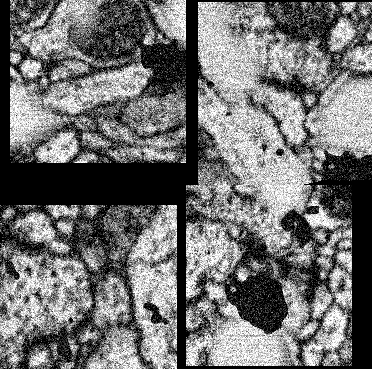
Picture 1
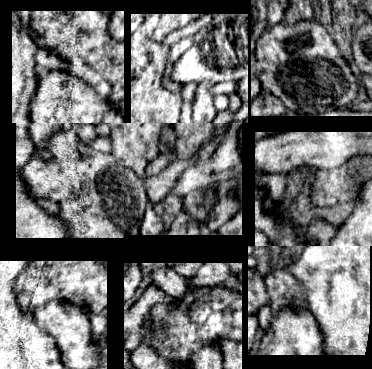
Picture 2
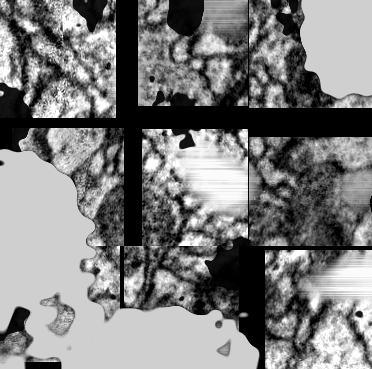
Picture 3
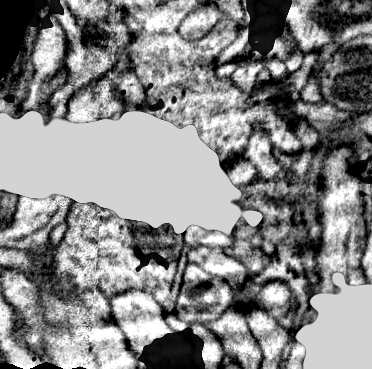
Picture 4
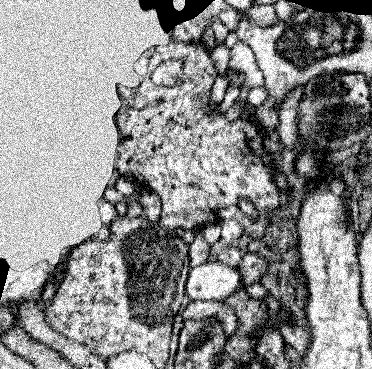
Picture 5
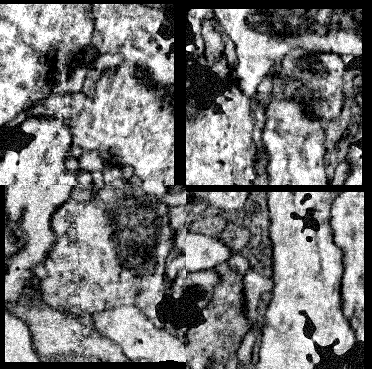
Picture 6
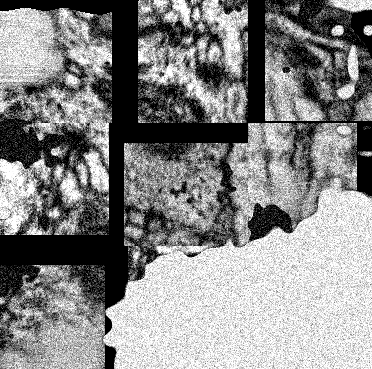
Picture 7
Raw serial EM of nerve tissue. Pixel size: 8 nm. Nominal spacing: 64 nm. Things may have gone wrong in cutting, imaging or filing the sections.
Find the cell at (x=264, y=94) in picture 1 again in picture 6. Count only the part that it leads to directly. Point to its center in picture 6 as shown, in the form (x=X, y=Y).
(x=128, y=325)

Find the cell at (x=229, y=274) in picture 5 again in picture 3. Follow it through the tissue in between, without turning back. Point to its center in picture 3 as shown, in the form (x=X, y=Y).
(x=194, y=245)

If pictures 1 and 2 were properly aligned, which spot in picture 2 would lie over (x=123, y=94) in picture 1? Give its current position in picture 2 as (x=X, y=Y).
(x=318, y=157)

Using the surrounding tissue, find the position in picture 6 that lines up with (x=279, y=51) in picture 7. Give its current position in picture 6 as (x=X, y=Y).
(x=293, y=65)

